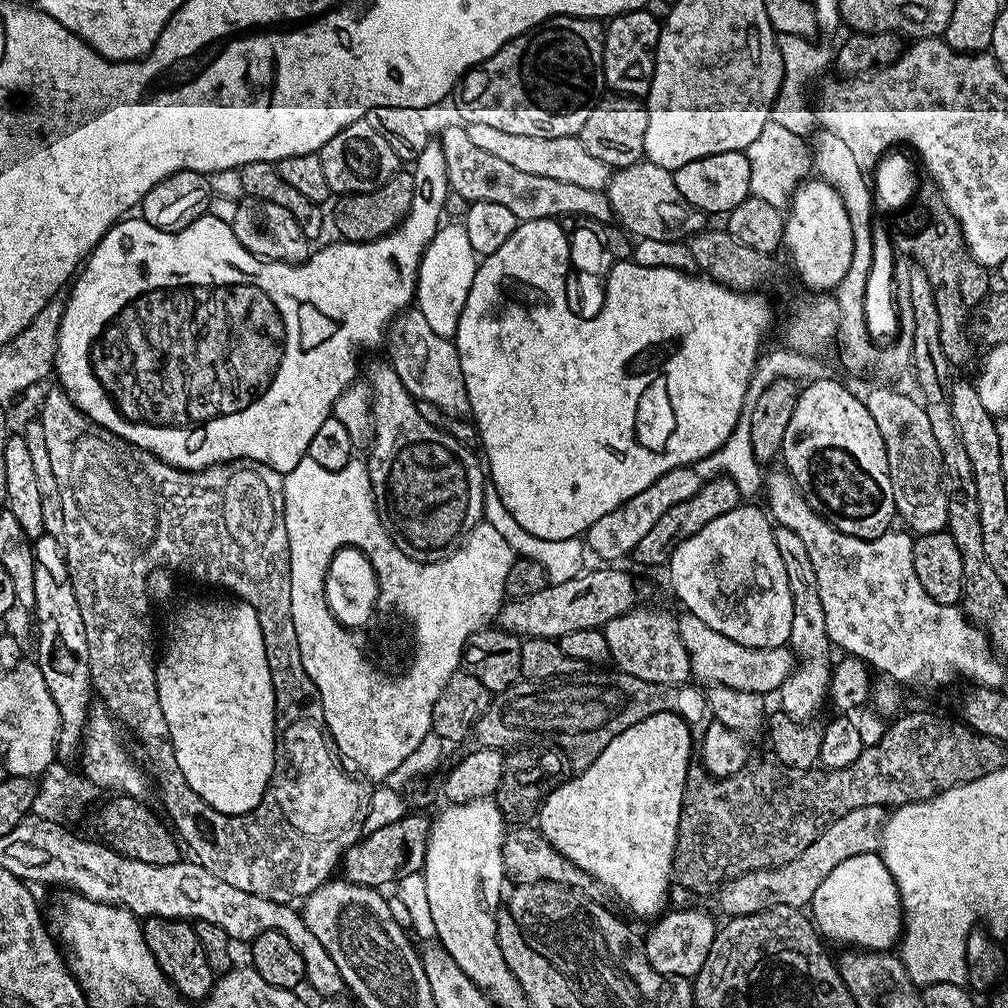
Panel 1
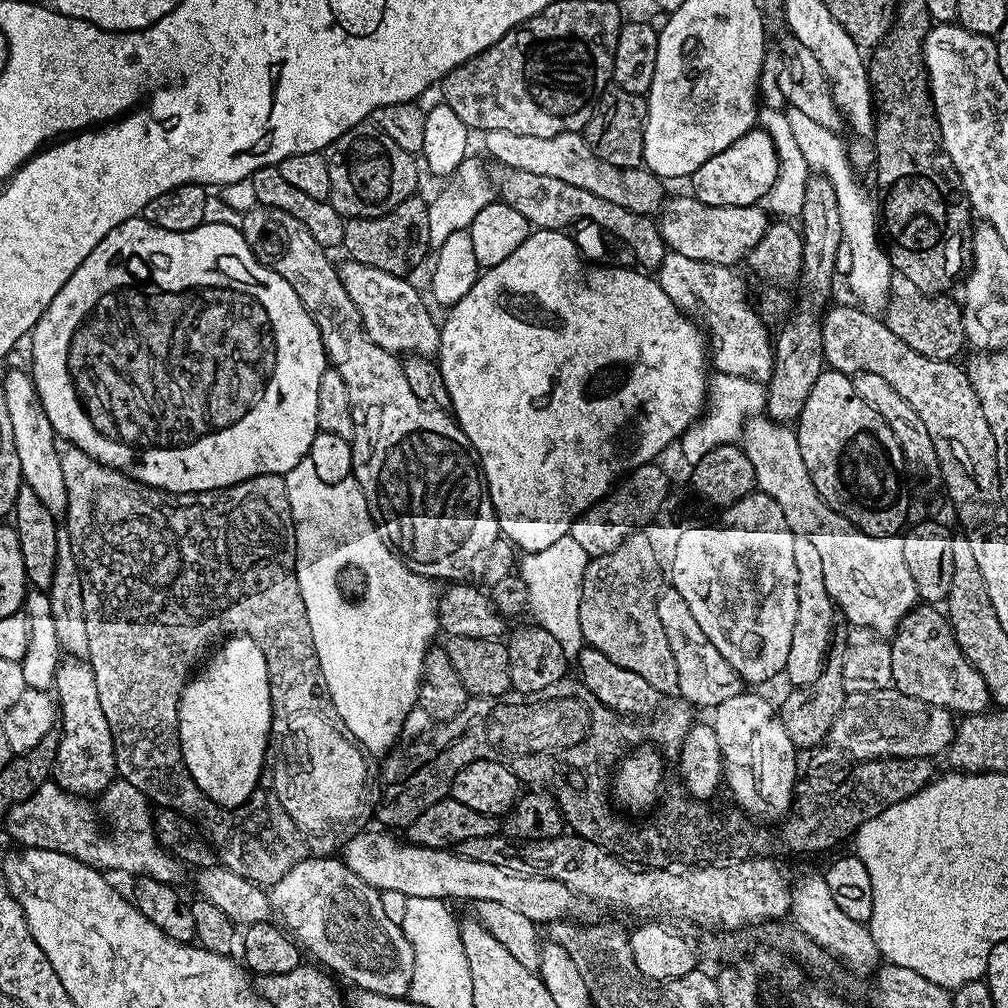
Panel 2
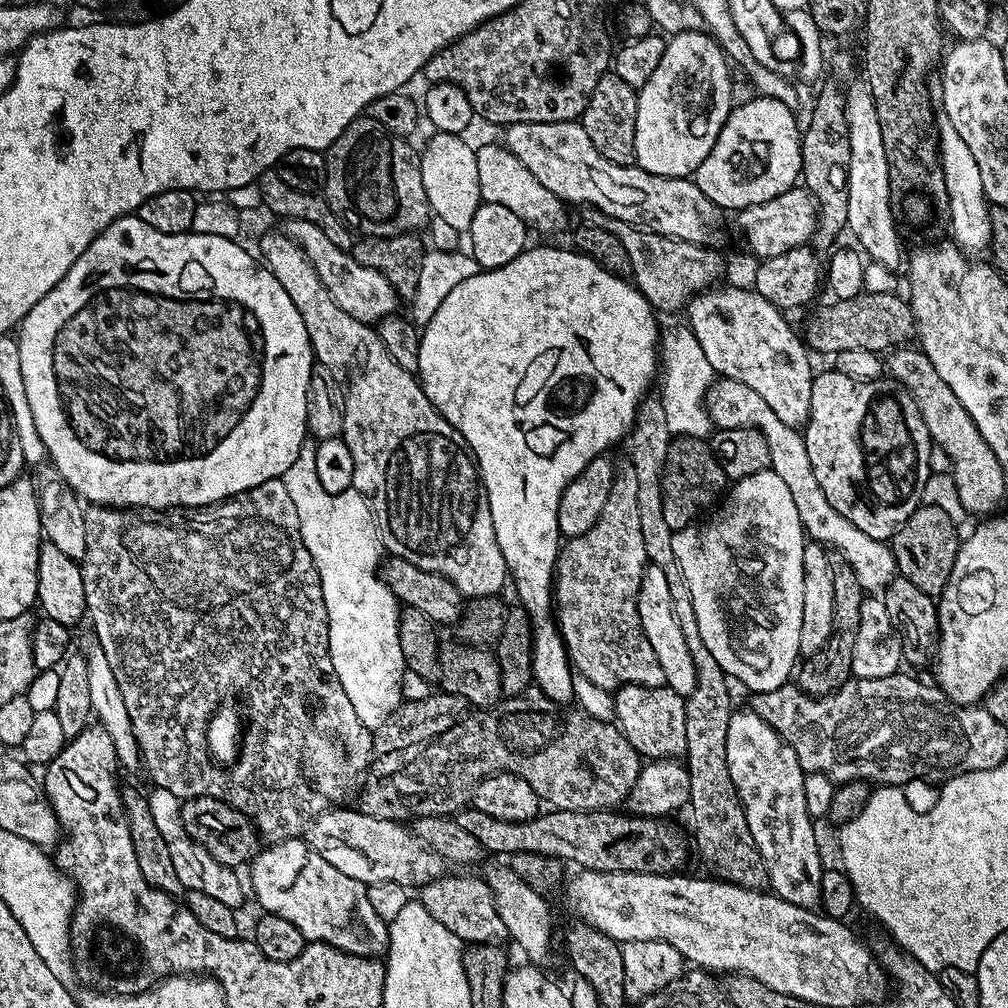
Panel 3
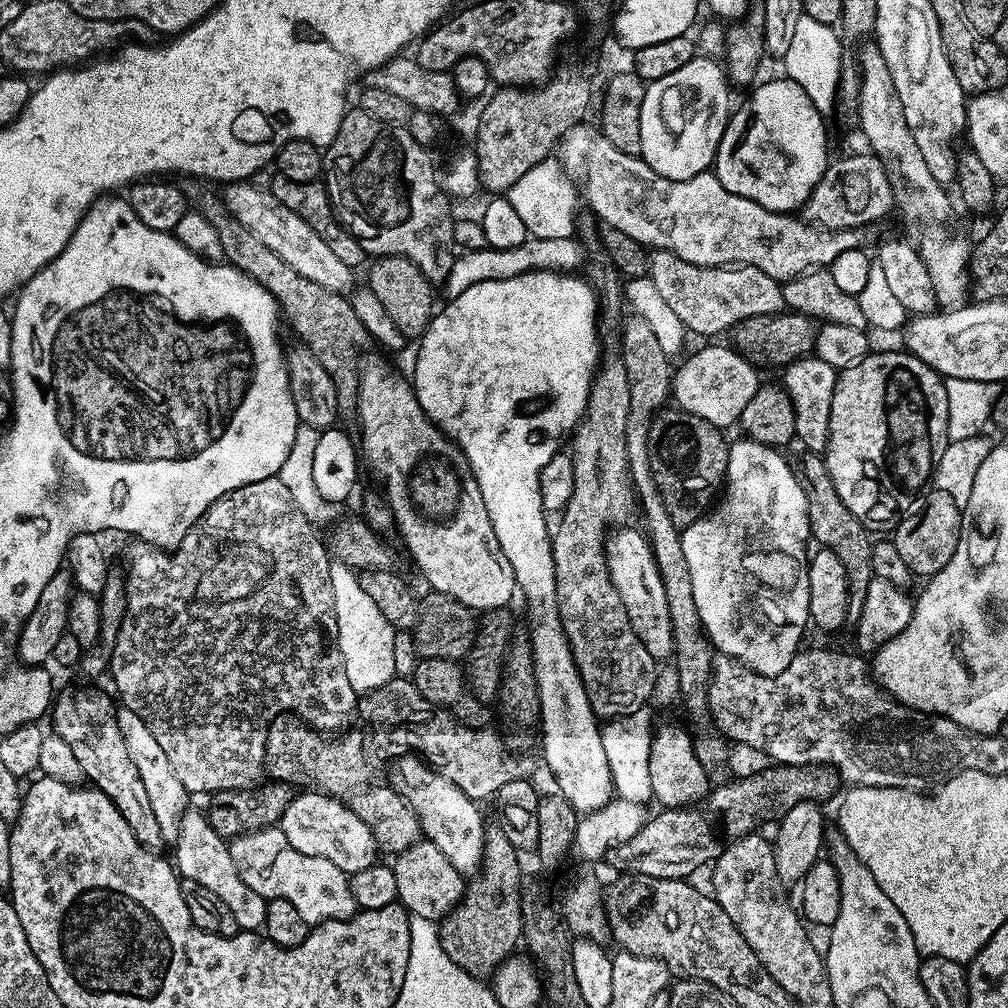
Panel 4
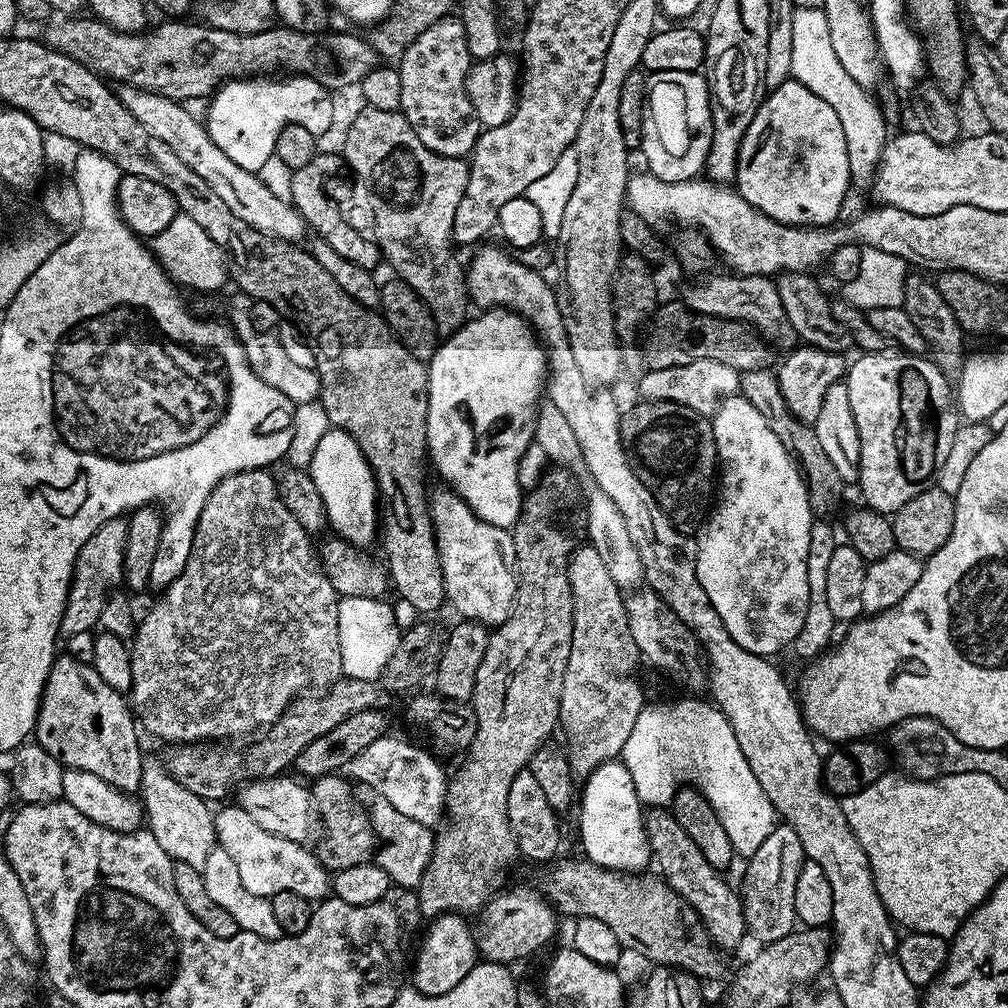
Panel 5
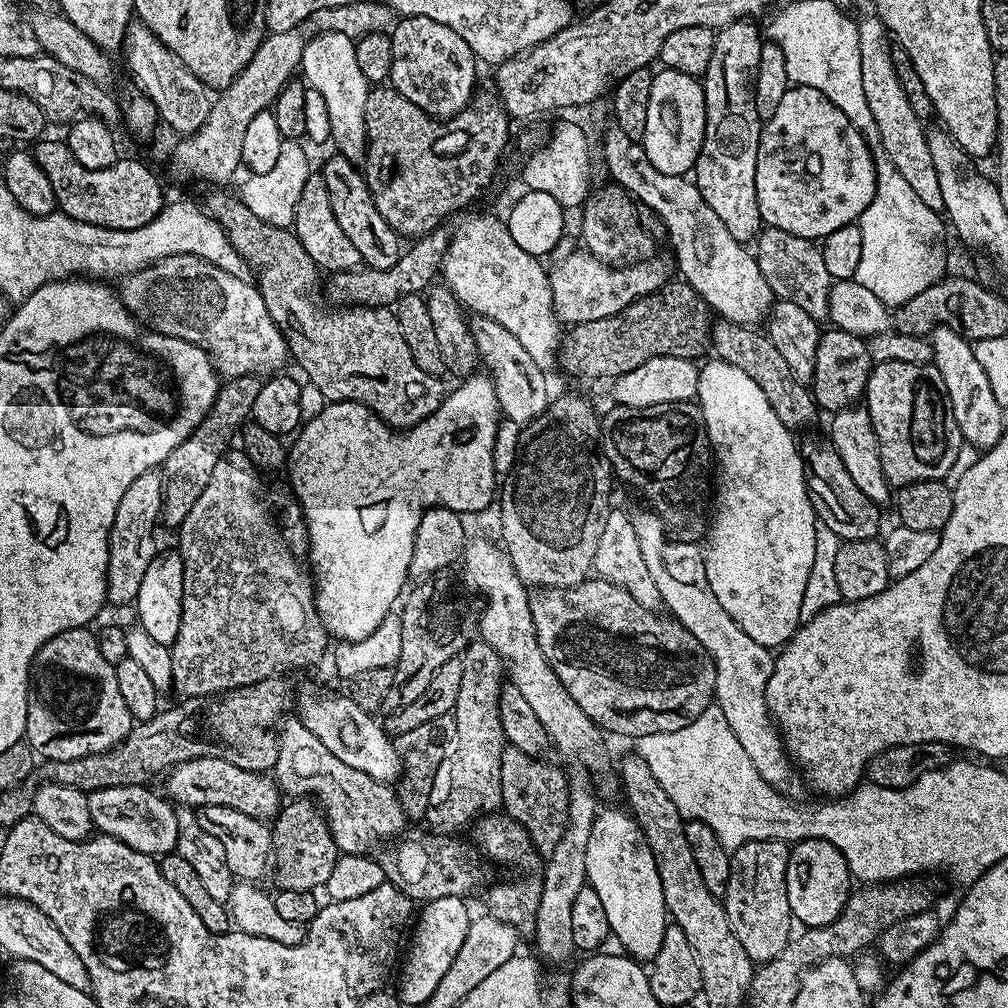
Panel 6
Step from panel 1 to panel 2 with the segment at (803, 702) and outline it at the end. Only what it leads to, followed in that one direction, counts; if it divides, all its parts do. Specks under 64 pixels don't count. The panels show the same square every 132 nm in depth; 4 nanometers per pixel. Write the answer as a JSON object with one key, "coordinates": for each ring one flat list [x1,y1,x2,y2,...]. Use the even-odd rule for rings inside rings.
{"coordinates":[[794,538,794,567,798,569,798,618,794,618,794,638,790,638,790,658,786,658,783,675,788,676,789,685,803,686,814,682,824,665,828,644,832,640,832,629,838,612,826,590,826,574,822,574,822,558,818,549,806,538]]}

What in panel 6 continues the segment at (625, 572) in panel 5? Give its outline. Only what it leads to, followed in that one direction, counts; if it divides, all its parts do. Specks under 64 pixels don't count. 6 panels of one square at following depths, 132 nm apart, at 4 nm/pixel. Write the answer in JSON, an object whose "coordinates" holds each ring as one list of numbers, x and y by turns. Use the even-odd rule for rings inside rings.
{"coordinates":[[477,315,471,321,474,342,479,359,484,360,487,375,496,387,496,403,507,419,521,426,536,420,548,408,552,393,548,390,547,375,541,370,534,358,526,353,522,342,504,330,490,318]]}

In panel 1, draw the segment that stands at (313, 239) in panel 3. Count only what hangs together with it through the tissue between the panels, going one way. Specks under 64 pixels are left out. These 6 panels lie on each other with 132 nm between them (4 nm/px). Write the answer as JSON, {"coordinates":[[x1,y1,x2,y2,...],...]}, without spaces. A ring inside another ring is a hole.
{"coordinates":[[405,310,388,325,386,345,390,366,398,374,402,386,417,401,425,400,451,416,467,417,470,398,466,394,466,382,462,378,462,362,452,340,434,334,426,318,415,310]]}

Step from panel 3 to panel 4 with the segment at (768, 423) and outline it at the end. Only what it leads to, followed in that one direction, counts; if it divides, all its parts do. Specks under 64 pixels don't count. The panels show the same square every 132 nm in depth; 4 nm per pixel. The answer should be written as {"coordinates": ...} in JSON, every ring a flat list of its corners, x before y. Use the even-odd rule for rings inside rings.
{"coordinates":[[712,342,709,348,700,348,696,353,693,354,692,357,689,358,688,361,685,362,684,365,679,369,678,367,675,369,674,375,672,377,672,391,670,393,671,399,674,401,675,407,679,408,681,412,689,412,690,414,694,414,698,418,702,418,706,422,710,422,714,425,714,427,719,428,721,430,728,430,728,427,735,425,737,421,739,421,740,415,742,414,742,410,746,410,746,402,750,402,750,398,754,398,754,394,758,389,762,386,762,379,760,380,760,376,758,373,757,365,753,364,751,360,747,360,746,357,740,355,739,352,736,351,735,347,727,346,728,348,723,348,722,345,716,344,720,342]]}

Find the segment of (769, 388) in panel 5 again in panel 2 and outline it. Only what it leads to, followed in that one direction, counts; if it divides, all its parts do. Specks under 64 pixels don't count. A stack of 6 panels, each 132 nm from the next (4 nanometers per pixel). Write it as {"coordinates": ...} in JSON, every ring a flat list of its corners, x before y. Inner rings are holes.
{"coordinates":[[833,627,832,640,828,644,828,654,824,657,824,665,818,678,814,678,814,682,809,684,793,687,792,693,781,704,778,704,782,726,786,726,786,734,790,734,797,749,812,750,821,745,828,737,828,731,834,724,834,718,838,718,842,710,846,695,842,678,842,654,846,654,847,637,847,627]]}

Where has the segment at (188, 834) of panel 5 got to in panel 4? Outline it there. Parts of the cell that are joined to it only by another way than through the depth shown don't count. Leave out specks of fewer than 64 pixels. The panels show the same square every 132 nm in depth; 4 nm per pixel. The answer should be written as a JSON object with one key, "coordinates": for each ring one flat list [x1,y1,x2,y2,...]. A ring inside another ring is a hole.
{"coordinates":[[119,707,116,711,119,733,122,734,128,753,140,781,146,789,150,808,158,821,158,828,166,844,174,844,180,833,180,820,189,807,190,793,180,784,171,768,165,764,164,751,158,745,149,728,132,710],[188,804,188,805,187,805]]}

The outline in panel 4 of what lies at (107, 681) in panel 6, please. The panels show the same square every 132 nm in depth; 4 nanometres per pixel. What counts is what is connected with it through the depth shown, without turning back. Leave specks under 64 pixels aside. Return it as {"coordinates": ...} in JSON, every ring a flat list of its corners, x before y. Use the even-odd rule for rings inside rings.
{"coordinates":[[68,692,56,704,52,712,52,724,55,735,62,737,71,748,76,749,76,762,82,769,88,768,92,776,104,776,107,772,116,772,109,780,98,784,99,791,104,792,114,802,114,806,126,818,134,838,149,853,156,854,165,847,162,833,158,828,158,821,154,811,150,808,150,801,146,796,146,789,140,781,128,753,122,734,118,730,116,721,117,709,112,706,100,692,88,692,85,696,75,696]]}

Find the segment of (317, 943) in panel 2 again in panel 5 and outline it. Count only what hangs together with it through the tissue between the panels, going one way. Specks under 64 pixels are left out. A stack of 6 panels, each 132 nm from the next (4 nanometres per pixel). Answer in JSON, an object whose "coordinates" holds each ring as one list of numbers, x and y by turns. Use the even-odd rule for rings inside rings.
{"coordinates":[[238,806,224,808,220,813,217,811,214,817,216,844,222,850,226,850,226,854,230,854,230,859,238,865,238,874,242,877,242,886,246,886,246,890,250,890,250,894,271,898,274,894,297,892,309,902,319,902,329,895,330,873,327,868,320,865,320,860,315,851,308,849,307,852,303,843,287,840,278,834,270,834,270,830,262,830,262,826,258,826,258,822,254,822,254,818,250,818,250,814,246,814,246,810,242,810]]}

